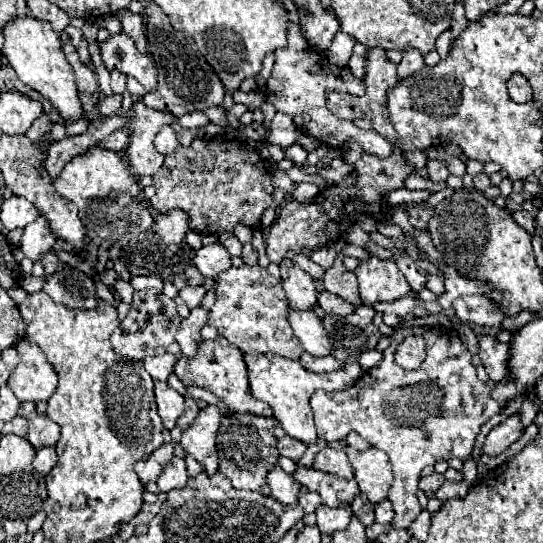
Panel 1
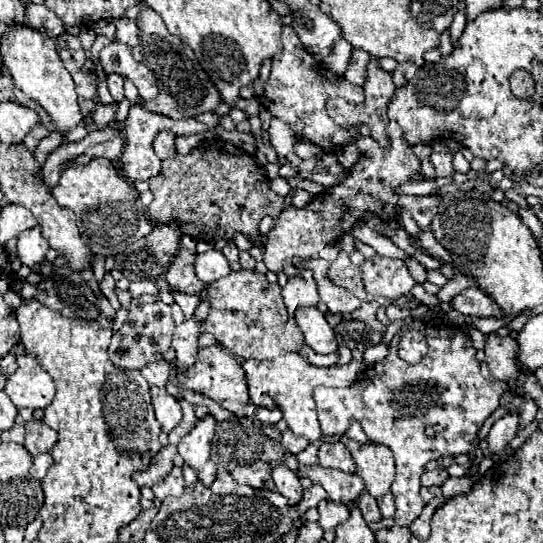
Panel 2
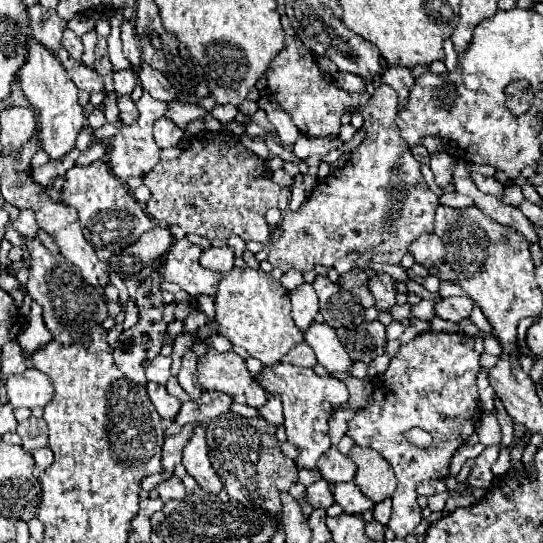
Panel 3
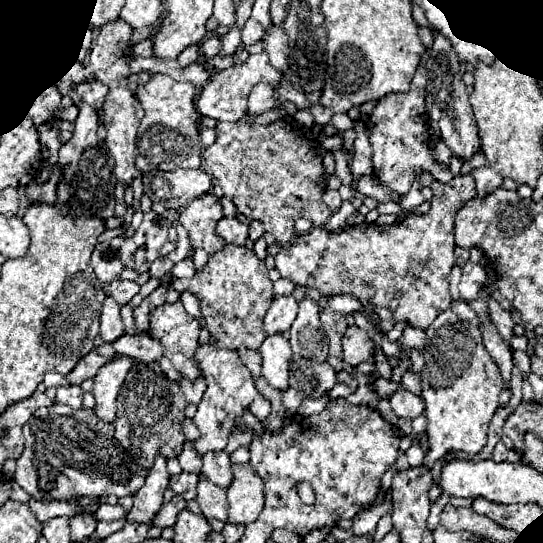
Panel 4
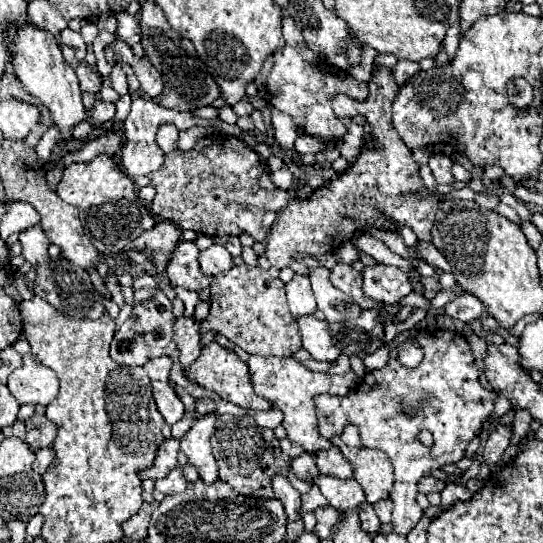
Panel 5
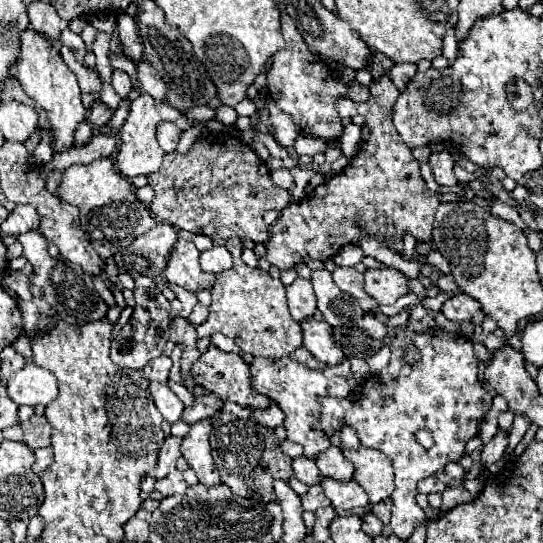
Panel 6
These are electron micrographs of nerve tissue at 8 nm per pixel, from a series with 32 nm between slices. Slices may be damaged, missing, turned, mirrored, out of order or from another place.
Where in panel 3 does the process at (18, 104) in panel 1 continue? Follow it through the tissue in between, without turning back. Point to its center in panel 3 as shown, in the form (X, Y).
(18, 125)

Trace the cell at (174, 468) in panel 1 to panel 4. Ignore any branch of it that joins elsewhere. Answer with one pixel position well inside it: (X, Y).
(72, 397)

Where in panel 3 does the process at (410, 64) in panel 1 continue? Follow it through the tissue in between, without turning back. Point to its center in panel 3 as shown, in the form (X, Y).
(402, 79)

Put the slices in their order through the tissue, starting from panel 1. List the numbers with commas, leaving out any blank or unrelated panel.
1, 2, 5, 6, 4, 3

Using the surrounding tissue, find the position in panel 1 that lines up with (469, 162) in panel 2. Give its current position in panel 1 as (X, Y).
(466, 168)

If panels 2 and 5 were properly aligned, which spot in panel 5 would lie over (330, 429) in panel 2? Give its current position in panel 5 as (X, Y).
(327, 435)

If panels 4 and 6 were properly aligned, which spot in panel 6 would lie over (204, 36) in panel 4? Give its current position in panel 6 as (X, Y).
(85, 112)

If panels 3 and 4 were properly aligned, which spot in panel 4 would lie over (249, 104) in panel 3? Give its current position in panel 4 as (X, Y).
(345, 119)

